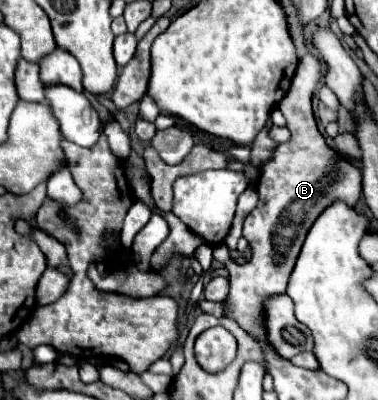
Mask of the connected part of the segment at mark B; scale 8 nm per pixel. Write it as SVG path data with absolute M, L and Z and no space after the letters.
M310 53L304 55L296 67L286 99L278 103L278 109L284 113L292 137L278 145L274 155L260 167L260 179L256 183L260 199L256 209L244 221L244 237L252 247L250 261L246 265L234 262L225 244L213 249L213 258L223 263L229 272L230 293L222 301L224 317L234 319L248 335L254 335L264 343L268 343L266 299L286 293L290 273L302 247L302 239L306 237L308 227L314 223L314 217L318 217L322 209L326 209L334 199L342 199L354 207L362 191L360 171L340 153L332 151L318 131L312 113L312 95L318 89L320 79L320 59Z

